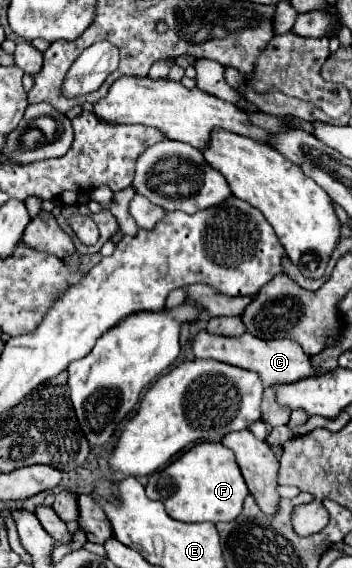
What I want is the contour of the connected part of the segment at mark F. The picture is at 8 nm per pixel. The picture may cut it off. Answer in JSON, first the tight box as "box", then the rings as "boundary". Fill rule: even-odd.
{"box":[146,441,248,523],"boundary":[[[208,441],[194,445],[192,449],[184,451],[176,461],[172,461],[166,469],[152,473],[148,477],[146,495],[150,499],[162,501],[166,513],[176,521],[218,523],[220,513],[224,513],[224,521],[232,521],[240,515],[242,503],[248,495],[248,487],[236,465],[232,449],[224,447],[222,443]]]}

